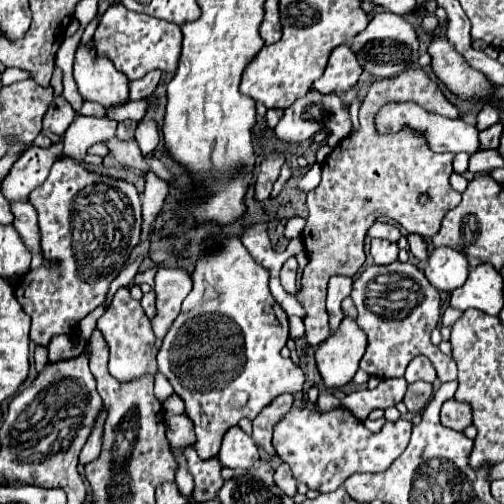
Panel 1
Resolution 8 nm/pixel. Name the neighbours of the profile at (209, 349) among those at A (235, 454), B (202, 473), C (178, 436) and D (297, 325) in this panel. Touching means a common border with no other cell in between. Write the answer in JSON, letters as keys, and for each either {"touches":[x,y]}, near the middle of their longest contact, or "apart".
{"A":{"touches":[223,436]},"B":{"touches":[200,456]},"C":{"touches":[193,426]},"D":{"touches":[288,326]}}

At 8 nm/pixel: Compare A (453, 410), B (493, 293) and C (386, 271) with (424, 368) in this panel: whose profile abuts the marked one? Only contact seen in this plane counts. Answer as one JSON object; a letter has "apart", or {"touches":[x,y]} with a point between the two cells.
{"A":"apart","B":"apart","C":{"touches":[428,360]}}

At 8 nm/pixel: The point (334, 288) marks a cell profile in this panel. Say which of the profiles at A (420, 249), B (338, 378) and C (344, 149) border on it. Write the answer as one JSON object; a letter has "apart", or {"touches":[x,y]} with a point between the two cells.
{"A":"apart","B":{"touches":[338,325]},"C":{"touches":[325,297]}}

